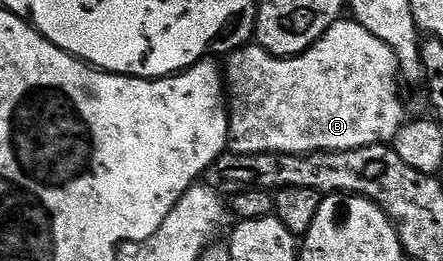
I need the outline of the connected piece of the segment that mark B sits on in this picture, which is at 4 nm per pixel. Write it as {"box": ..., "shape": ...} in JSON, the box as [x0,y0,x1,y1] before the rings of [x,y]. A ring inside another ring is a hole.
{"box":[224,17,407,155],"shape":[[[343,17],[337,23],[332,24],[327,31],[316,40],[311,47],[299,55],[279,57],[269,55],[263,47],[251,45],[234,51],[224,63],[224,83],[228,88],[228,118],[230,121],[229,150],[236,155],[311,155],[317,151],[347,151],[348,149],[360,149],[373,143],[389,144],[396,137],[396,133],[407,122],[406,107],[398,96],[398,83],[400,84],[400,72],[396,53],[380,37],[372,37],[364,25],[354,22],[353,18]]]}

